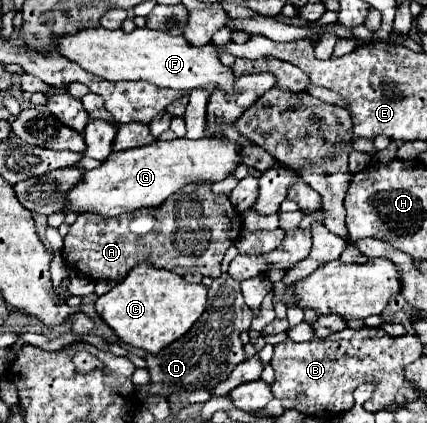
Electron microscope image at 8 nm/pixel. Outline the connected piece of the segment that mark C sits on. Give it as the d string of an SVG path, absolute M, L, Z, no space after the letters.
M142 262L118 282L108 294L96 300L96 312L120 336L124 344L158 354L164 346L186 334L192 324L204 314L208 288L204 284L190 284L172 270L158 270L150 262Z

